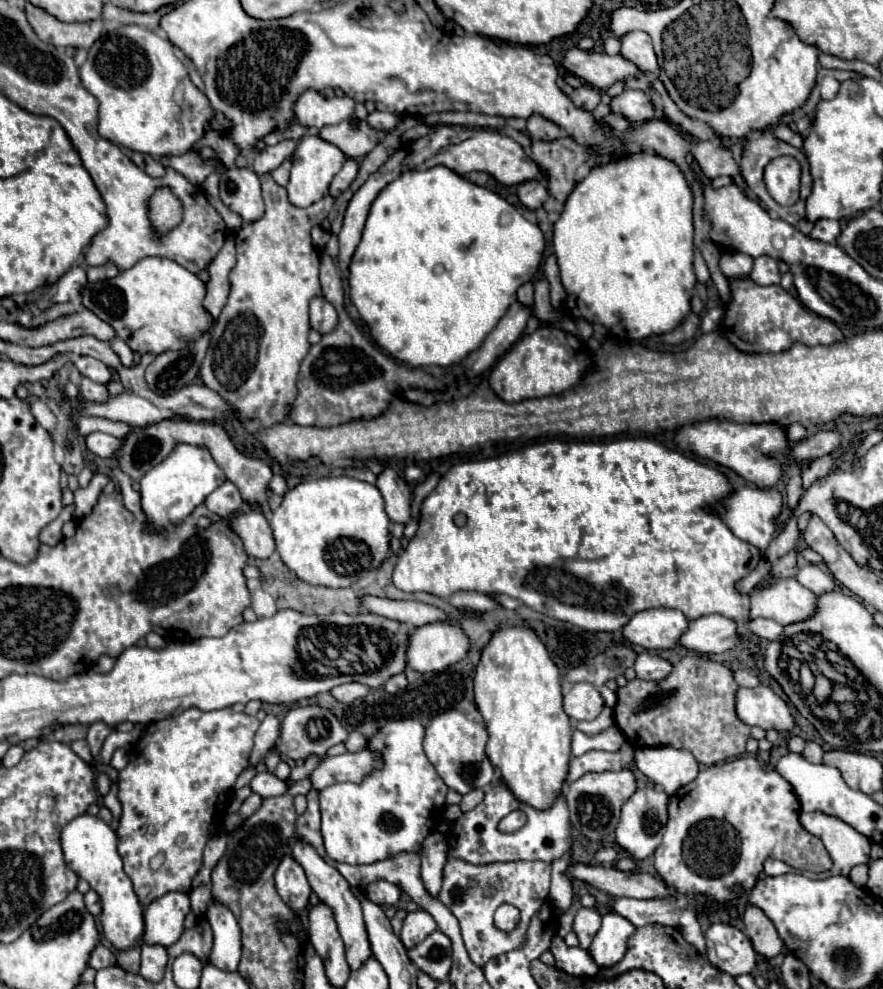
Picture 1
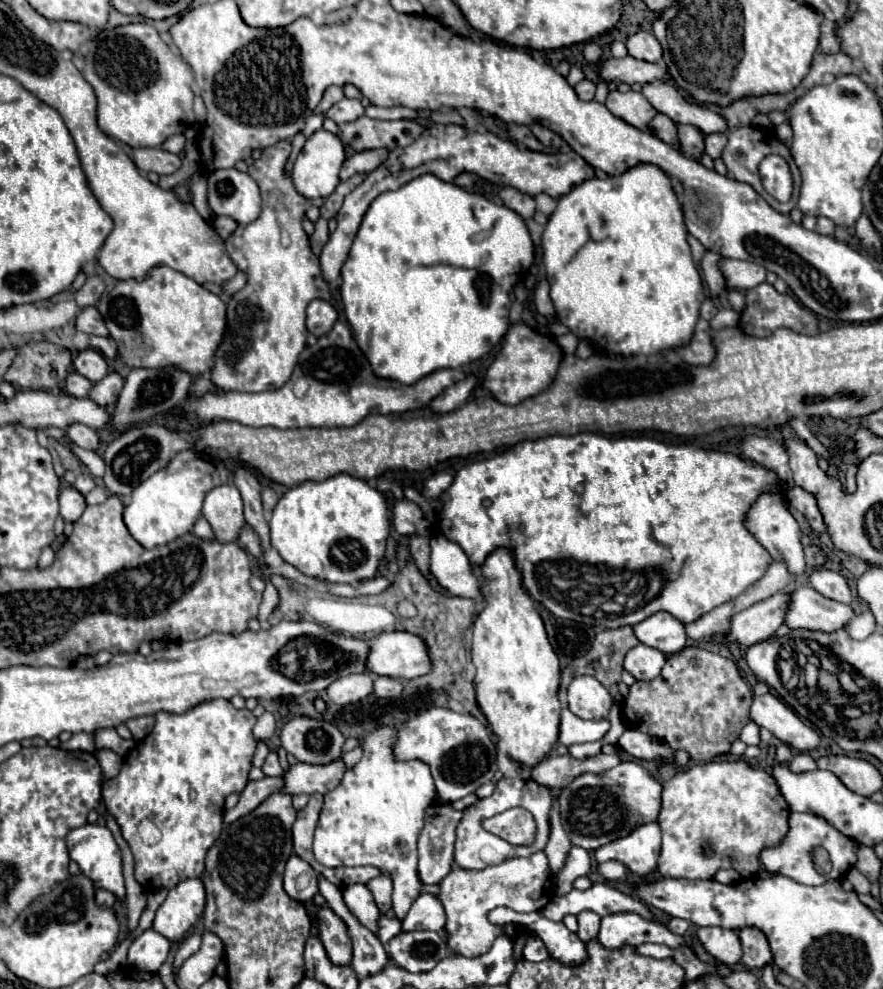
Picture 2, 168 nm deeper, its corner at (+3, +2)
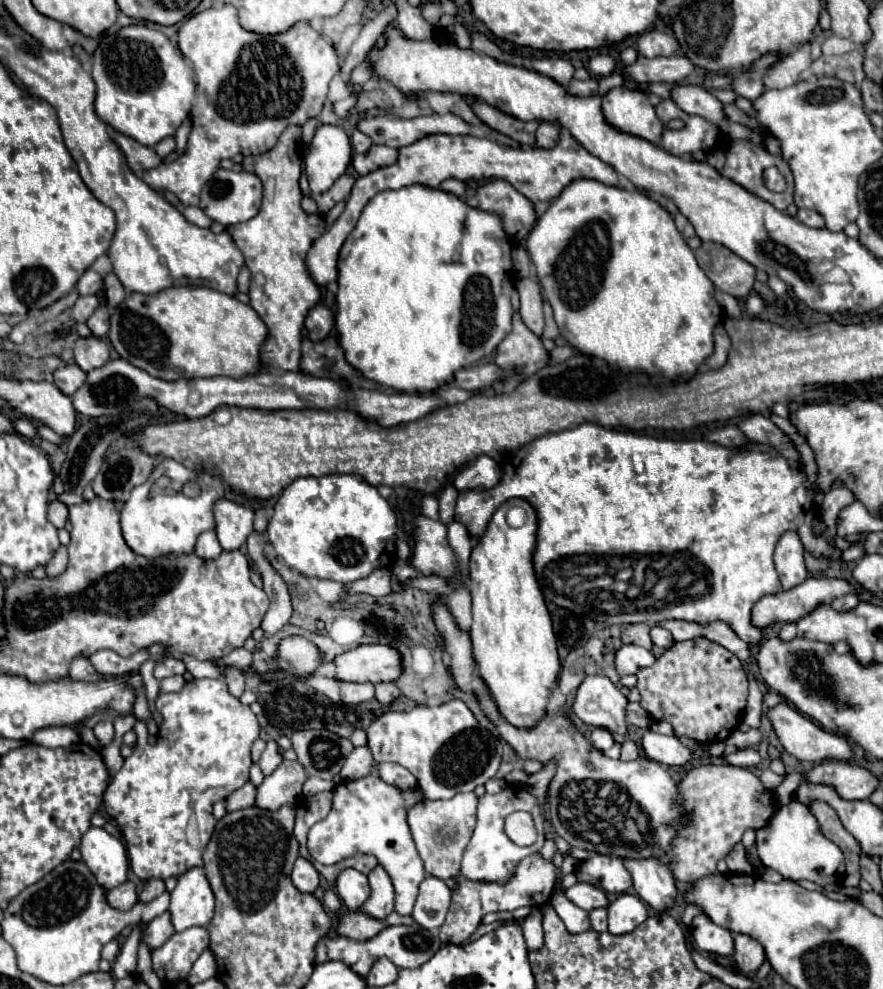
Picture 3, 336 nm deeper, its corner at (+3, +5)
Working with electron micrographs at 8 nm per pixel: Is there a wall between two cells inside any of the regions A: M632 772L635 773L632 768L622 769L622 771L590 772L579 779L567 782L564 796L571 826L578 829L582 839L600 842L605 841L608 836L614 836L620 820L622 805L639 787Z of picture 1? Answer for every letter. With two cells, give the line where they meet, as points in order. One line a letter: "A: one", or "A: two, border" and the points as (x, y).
A: one

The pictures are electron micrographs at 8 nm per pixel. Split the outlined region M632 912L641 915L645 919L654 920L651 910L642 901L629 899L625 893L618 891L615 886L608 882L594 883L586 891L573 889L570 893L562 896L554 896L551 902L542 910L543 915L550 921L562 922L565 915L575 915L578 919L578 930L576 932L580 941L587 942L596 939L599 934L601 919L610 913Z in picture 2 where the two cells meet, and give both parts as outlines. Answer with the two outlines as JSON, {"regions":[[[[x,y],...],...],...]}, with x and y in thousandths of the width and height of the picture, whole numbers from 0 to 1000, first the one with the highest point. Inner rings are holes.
{"regions":[[[[689,892],[673,893],[664,901],[649,899],[641,905],[629,905],[614,923],[623,931],[636,932],[640,925],[652,926],[660,921],[672,921],[682,928],[691,923],[711,921],[741,930],[741,925],[729,912],[712,909],[712,906]]],[[[660,921],[656,925],[652,925],[652,927],[655,929],[652,944],[657,951],[665,952],[675,949],[676,944],[678,944],[682,927],[678,927],[672,921]]]]}

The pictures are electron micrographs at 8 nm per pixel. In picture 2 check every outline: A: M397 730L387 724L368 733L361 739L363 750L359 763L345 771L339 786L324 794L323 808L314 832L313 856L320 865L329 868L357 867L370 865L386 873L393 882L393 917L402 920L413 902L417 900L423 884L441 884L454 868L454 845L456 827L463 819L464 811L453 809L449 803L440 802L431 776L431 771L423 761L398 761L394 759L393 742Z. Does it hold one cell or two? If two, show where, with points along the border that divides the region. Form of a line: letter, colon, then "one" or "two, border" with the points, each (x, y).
A: two, border (437, 801), (424, 811), (423, 823), (416, 841), (417, 872), (424, 883)

